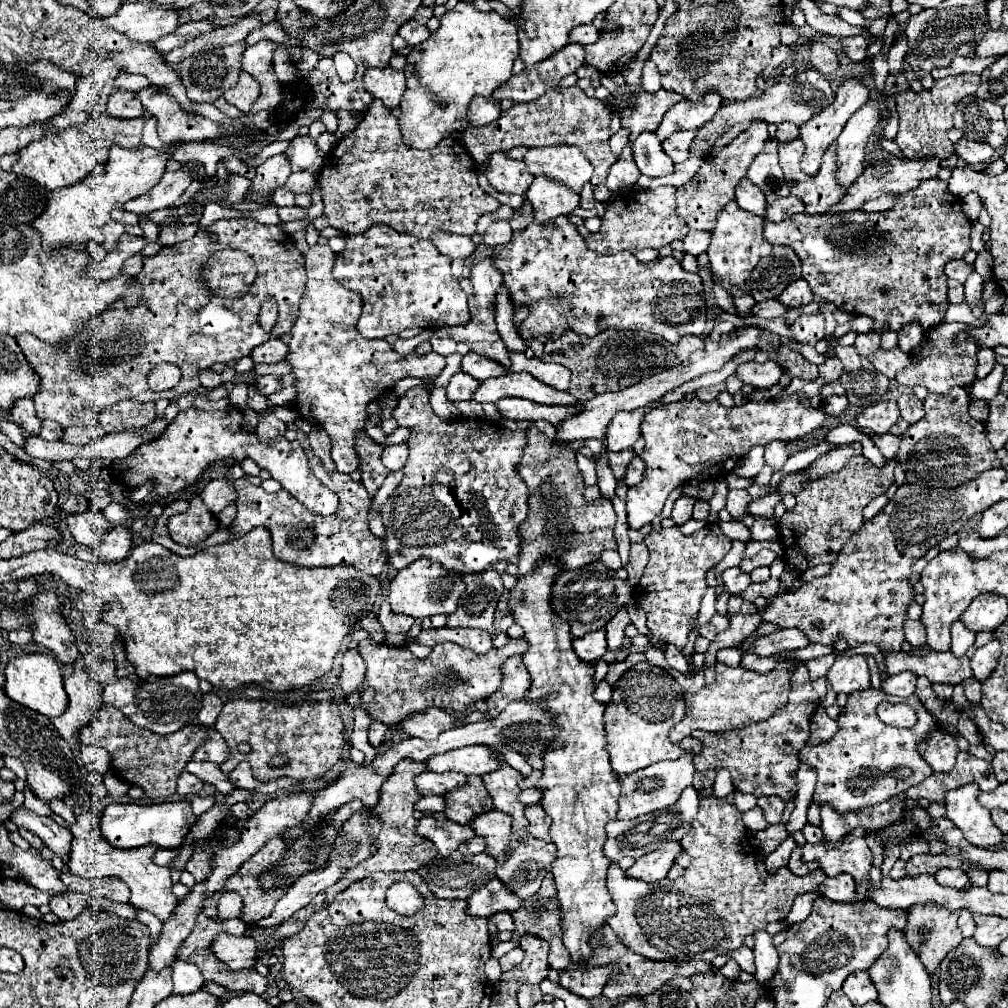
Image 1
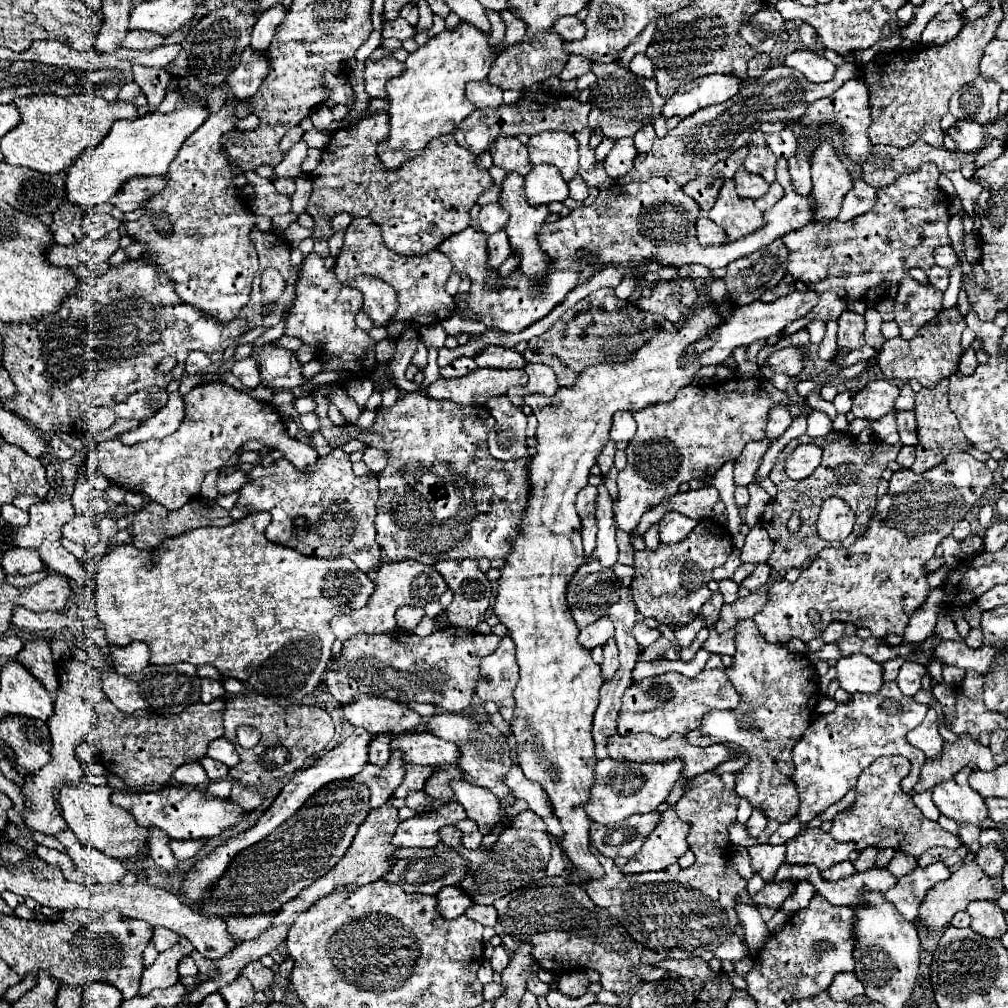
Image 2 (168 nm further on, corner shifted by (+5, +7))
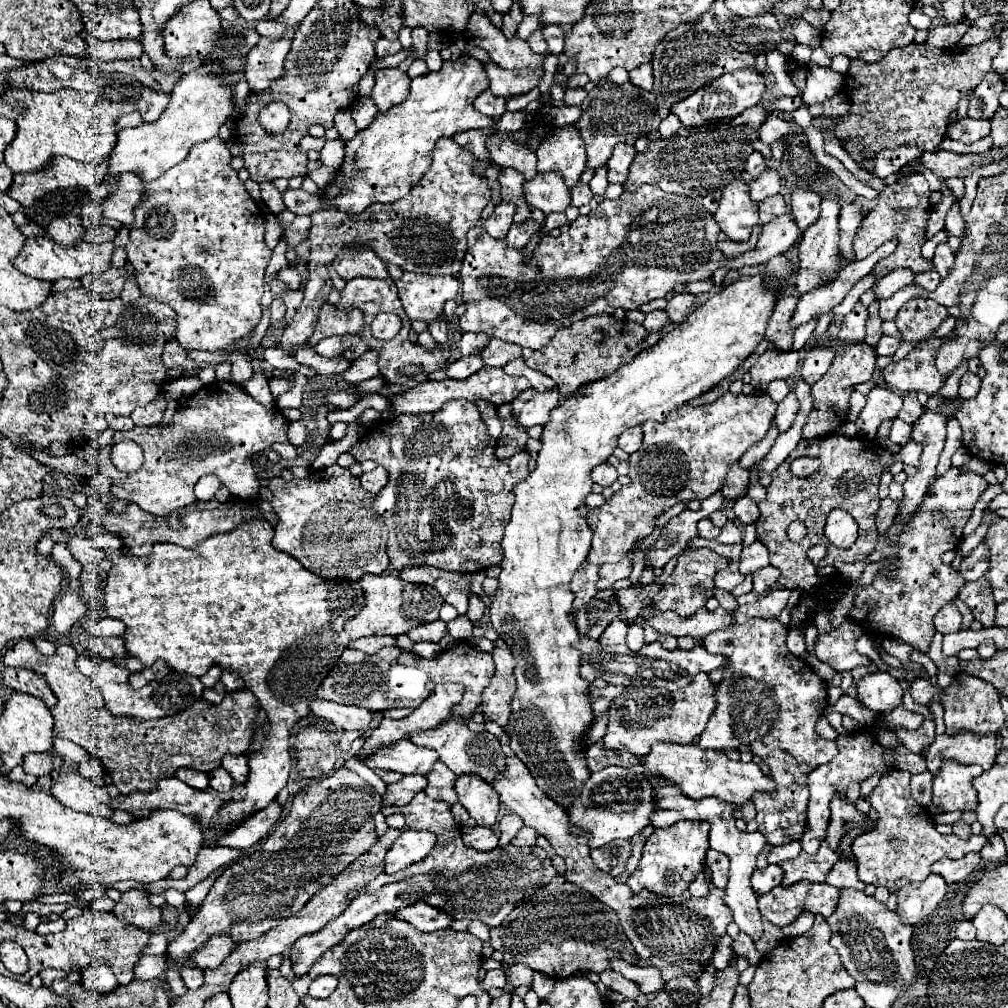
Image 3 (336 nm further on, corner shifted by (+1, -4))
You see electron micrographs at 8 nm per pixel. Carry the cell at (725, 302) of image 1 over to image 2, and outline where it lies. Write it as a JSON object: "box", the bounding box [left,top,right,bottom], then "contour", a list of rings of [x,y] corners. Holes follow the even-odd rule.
{"box":[681,291,819,367],"contour":[[[807,291],[807,293],[791,293],[787,297],[779,297],[777,301],[773,303],[763,303],[763,301],[753,301],[749,305],[743,305],[743,307],[737,307],[733,317],[717,327],[713,327],[707,335],[707,339],[711,341],[711,349],[703,351],[703,353],[697,353],[693,347],[689,347],[683,357],[681,357],[681,365],[683,363],[691,363],[691,361],[699,361],[701,367],[709,367],[709,365],[721,365],[723,361],[727,361],[733,353],[735,347],[747,347],[751,345],[753,341],[757,339],[767,339],[771,335],[777,335],[785,329],[787,323],[807,315],[815,305],[819,303],[819,295],[815,291]]]}

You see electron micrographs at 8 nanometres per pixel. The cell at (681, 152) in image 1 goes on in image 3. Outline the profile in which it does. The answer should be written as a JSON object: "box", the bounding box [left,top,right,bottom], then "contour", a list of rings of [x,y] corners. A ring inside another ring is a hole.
{"box":[659,114,681,138],"contour":[[[669,114],[669,116],[659,124],[659,134],[661,134],[661,138],[669,138],[669,136],[673,136],[679,128],[681,128],[681,120],[677,120],[677,116]]]}

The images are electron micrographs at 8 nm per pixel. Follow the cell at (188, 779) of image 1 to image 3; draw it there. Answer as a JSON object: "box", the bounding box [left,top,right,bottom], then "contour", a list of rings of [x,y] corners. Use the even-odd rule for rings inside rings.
{"box":[175,768,209,790],"contour":[[[179,768],[175,772],[175,778],[183,780],[185,784],[189,784],[191,788],[197,788],[197,790],[207,790],[209,788],[207,774],[205,772],[193,772],[193,768]]]}

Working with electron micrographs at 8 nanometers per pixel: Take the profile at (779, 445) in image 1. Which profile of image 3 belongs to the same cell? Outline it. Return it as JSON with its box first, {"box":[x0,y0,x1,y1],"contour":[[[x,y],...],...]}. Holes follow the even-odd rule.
{"box":[775,392,799,432],"contour":[[[789,392],[785,396],[783,402],[779,402],[777,406],[777,414],[775,414],[775,422],[779,426],[779,432],[785,432],[791,428],[795,416],[797,416],[797,408],[799,408],[799,402],[797,402],[797,396],[795,392]]]}

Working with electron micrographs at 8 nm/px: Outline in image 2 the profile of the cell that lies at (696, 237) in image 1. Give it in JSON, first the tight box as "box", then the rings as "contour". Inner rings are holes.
{"box":[697,217,727,245],"contour":[[[709,217],[697,219],[697,241],[701,245],[723,245],[727,243],[727,237],[723,229],[719,229]]]}

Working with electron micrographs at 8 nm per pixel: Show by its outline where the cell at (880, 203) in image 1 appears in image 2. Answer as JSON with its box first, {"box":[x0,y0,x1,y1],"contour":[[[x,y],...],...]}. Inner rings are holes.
{"box":[839,179,877,221],"contour":[[[857,179],[851,187],[851,191],[845,195],[843,205],[841,205],[841,213],[839,213],[839,221],[849,221],[857,215],[867,213],[873,205],[877,203],[877,189],[867,185],[865,181]]]}

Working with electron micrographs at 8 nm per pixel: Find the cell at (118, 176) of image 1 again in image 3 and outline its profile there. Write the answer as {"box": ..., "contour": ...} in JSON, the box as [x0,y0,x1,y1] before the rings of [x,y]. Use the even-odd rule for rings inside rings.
{"box":[105,64,235,192],"contour":[[[203,64],[201,68],[181,76],[171,92],[171,102],[161,114],[157,122],[143,122],[135,128],[123,128],[119,132],[117,146],[113,150],[111,162],[109,162],[109,174],[105,178],[107,192],[113,192],[117,186],[117,176],[123,172],[141,174],[145,182],[157,180],[161,174],[165,174],[169,168],[177,166],[185,156],[189,154],[191,146],[197,142],[205,142],[213,136],[217,136],[219,128],[233,116],[235,110],[235,90],[233,82],[215,76],[209,64]]]}

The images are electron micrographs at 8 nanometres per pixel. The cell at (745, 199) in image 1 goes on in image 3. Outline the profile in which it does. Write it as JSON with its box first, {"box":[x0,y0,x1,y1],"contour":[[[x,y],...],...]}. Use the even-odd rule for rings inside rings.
{"box":[747,170,779,202],"contour":[[[769,170],[769,172],[763,172],[761,176],[757,176],[757,180],[749,178],[747,180],[747,186],[749,186],[749,192],[751,192],[751,198],[755,202],[761,202],[773,194],[779,192],[779,174],[777,170]]]}

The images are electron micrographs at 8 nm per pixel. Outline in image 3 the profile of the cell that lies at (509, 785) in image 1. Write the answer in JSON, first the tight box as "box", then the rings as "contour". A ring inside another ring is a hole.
{"box":[407,720,505,782],"contour":[[[447,720],[433,730],[411,732],[407,738],[421,748],[435,750],[439,754],[439,760],[445,762],[457,776],[459,774],[479,774],[483,780],[491,782],[505,768],[505,756],[501,752],[501,744],[499,744],[497,736],[493,736],[489,732],[471,732],[463,722]]]}

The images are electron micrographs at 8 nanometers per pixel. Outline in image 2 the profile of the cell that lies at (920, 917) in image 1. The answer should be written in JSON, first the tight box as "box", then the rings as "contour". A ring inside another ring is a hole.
{"box":[919,861,1003,933],"contour":[[[967,861],[965,865],[961,865],[947,881],[943,883],[937,883],[927,895],[925,895],[925,901],[919,905],[919,921],[923,925],[923,929],[927,929],[929,933],[941,933],[947,929],[947,925],[951,923],[953,915],[957,911],[963,911],[971,901],[983,901],[983,899],[997,899],[1003,891],[1003,883],[1001,883],[1001,877],[997,879],[991,879],[987,877],[981,867],[975,863],[975,861]]]}

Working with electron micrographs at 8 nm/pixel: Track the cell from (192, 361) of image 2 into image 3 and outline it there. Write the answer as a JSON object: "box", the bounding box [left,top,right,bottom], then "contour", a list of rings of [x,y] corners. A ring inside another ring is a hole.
{"box":[161,340,199,374],"contour":[[[169,340],[165,344],[161,360],[169,368],[183,368],[185,374],[195,374],[199,368],[199,364],[195,360],[191,360],[187,352],[183,352],[183,348],[177,344],[177,340]]]}

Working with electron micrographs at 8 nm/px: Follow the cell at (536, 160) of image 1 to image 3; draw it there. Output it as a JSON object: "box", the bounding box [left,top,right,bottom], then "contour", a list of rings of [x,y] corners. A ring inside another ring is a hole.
{"box":[537,126,585,186],"contour":[[[577,126],[555,128],[537,148],[537,172],[561,172],[567,186],[579,182],[585,170],[585,142]]]}

